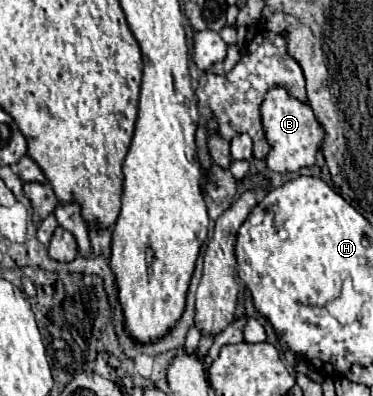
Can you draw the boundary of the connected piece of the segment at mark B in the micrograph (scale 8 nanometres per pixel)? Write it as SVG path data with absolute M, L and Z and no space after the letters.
M274 86L266 92L262 104L260 104L260 118L266 134L266 142L270 146L270 152L266 156L266 166L272 172L278 174L290 174L306 166L314 166L314 156L322 146L324 140L324 128L316 120L314 110L308 102L300 102L294 96L288 94L288 88Z

